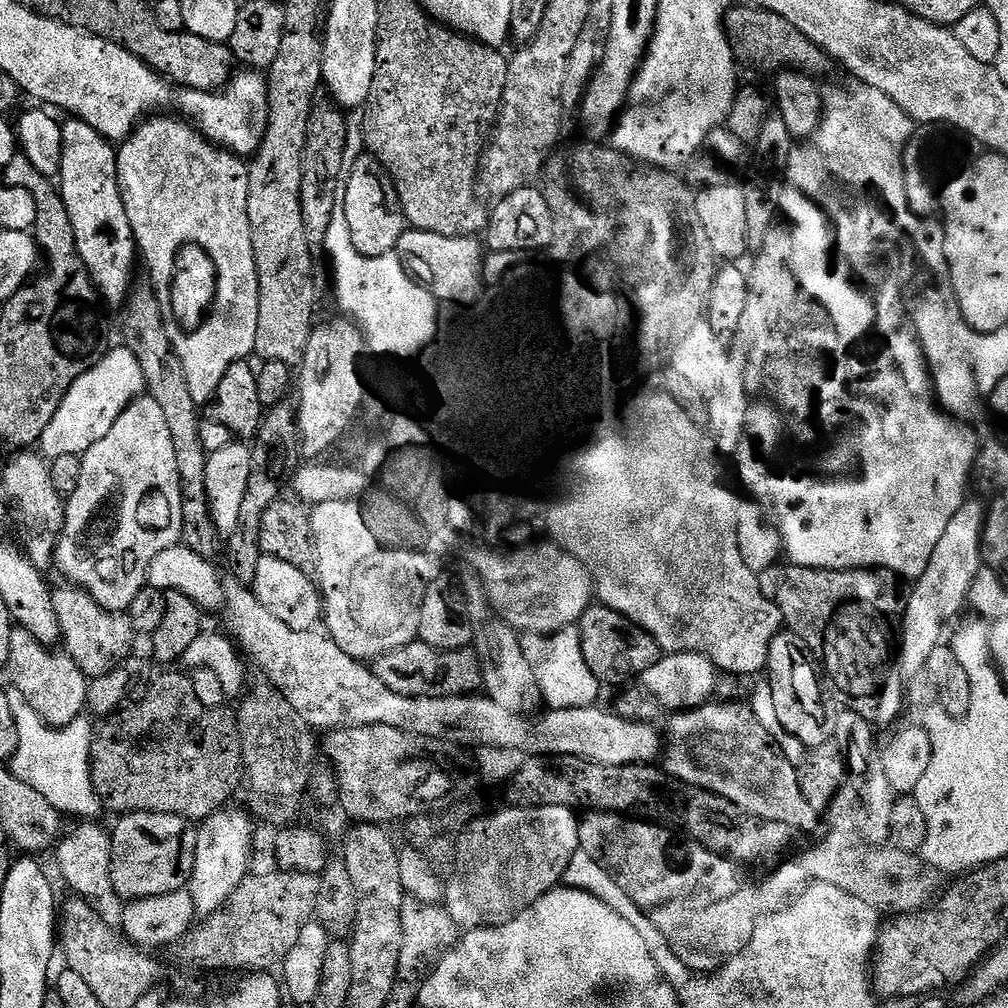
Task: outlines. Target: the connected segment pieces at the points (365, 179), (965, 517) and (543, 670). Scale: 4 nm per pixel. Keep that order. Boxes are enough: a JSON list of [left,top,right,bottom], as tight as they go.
[[342,154,406,256],[898,498,985,681],[520,627,602,708]]

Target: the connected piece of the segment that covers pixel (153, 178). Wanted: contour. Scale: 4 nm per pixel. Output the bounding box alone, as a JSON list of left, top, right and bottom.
[116,114,258,406]

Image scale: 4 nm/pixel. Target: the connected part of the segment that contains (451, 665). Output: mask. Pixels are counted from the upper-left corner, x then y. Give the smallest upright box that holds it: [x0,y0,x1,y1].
[370,642,481,698]

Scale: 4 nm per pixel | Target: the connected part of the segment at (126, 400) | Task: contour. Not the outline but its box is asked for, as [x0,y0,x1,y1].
[38,346,144,461]

